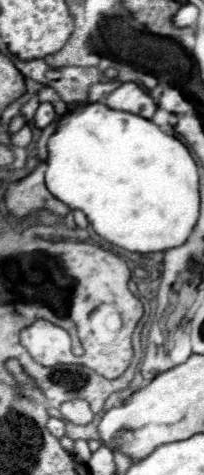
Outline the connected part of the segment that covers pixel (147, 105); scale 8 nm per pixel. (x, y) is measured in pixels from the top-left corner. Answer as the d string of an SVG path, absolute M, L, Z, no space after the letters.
M135 82L121 84L117 90L113 90L107 96L105 104L109 108L115 108L115 110L125 110L125 112L139 114L139 116L143 116L147 120L151 120L155 110L157 110L155 100L143 88L139 88Z

